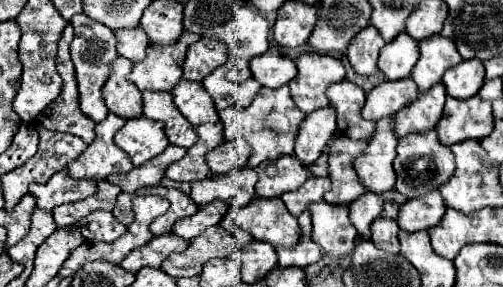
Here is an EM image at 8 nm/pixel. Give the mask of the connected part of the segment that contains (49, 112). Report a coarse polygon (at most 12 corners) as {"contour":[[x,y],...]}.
{"contour":[[73,28],[63,30],[57,54],[61,94],[37,116],[45,130],[69,132],[91,144],[95,122],[79,110],[69,54]]}

